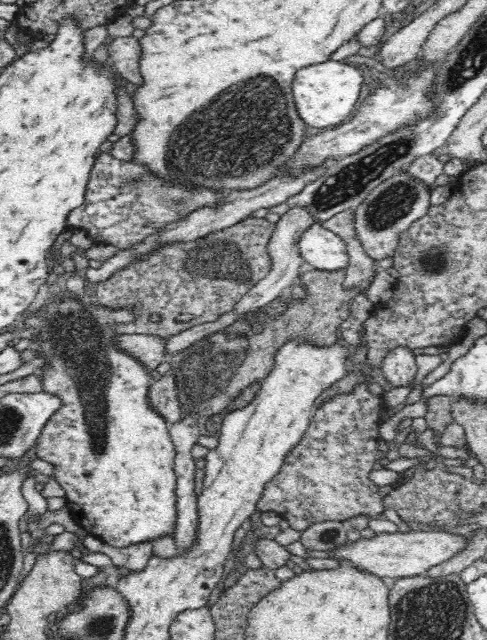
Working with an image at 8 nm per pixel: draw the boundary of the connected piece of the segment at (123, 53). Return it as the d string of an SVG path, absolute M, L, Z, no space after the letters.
M133 36L117 37L109 48L109 56L113 59L117 71L131 81L133 85L141 83L140 58L142 57L141 44Z

